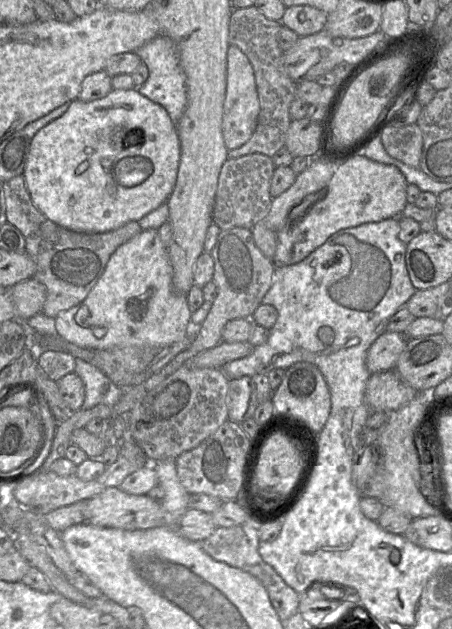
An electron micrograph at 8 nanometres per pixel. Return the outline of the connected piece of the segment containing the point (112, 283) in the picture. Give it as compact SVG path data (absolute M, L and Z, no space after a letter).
M156 229L142 230L120 245L87 297L55 317L57 333L82 348L165 347L184 339L191 311L187 295L175 291L168 250Z

